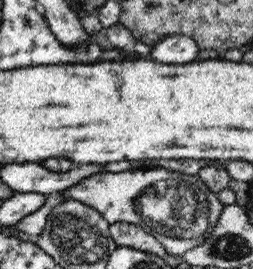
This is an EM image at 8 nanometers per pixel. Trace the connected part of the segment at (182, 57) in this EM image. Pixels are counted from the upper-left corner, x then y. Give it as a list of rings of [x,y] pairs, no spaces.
[[[173,34],[163,36],[151,46],[149,55],[156,62],[165,64],[187,64],[198,61],[200,49],[197,43],[188,36]]]

